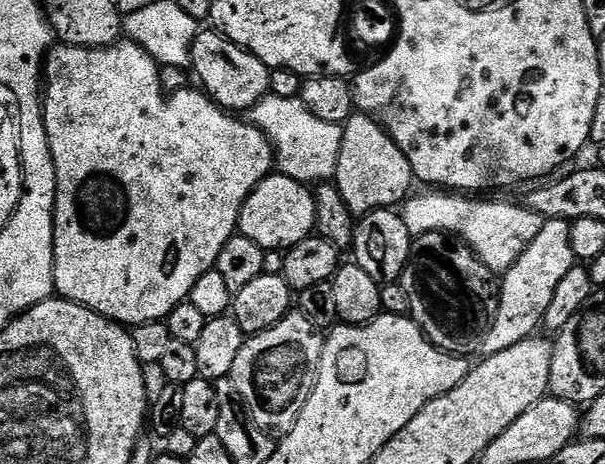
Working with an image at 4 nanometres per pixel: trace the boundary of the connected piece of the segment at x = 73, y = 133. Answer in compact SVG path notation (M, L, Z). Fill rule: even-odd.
M119 40L114 46L103 48L54 45L47 55L47 65L43 74L47 79L43 86L43 99L45 98L43 137L51 144L51 156L55 156L57 177L57 199L53 213L54 291L68 302L91 308L99 316L119 322L126 328L168 319L169 314L179 303L188 299L191 288L195 288L199 276L216 267L219 252L223 252L223 244L227 244L227 240L231 240L234 234L238 233L241 209L247 196L251 196L254 188L274 173L273 143L256 126L248 121L240 122L237 119L240 117L217 105L200 89L190 88L171 95L166 94L161 88L161 66L137 42Z

